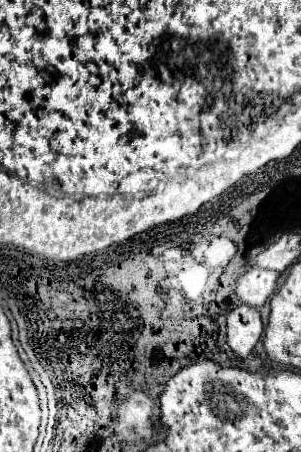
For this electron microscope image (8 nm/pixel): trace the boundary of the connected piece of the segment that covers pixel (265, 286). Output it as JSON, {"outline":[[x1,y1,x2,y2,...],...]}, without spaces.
{"outline":[[251,267,247,273,243,273,237,279,235,295,241,303,261,309,265,305,265,301,273,295,279,277,281,277,281,273,277,273,277,271,265,271,259,267]]}

